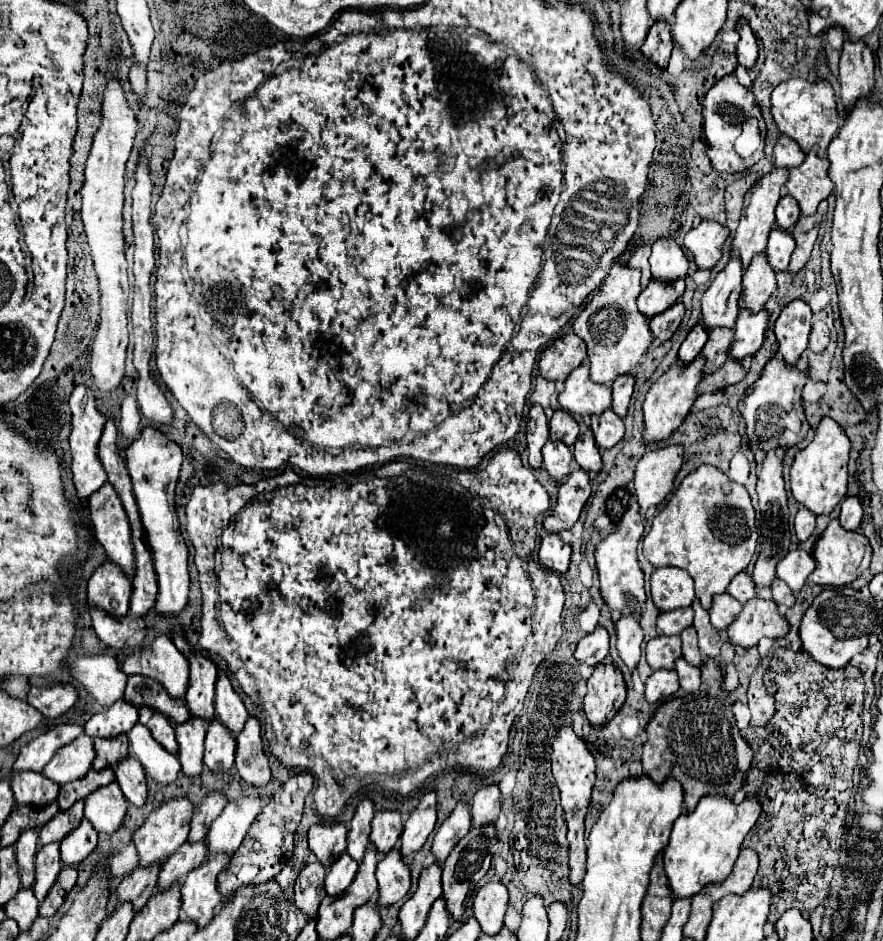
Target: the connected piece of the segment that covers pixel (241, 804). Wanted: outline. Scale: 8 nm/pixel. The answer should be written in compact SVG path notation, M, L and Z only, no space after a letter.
M242 797L236 801L230 801L220 817L210 825L210 831L206 835L208 855L228 855L240 847L242 839L246 837L250 825L262 811L260 799Z

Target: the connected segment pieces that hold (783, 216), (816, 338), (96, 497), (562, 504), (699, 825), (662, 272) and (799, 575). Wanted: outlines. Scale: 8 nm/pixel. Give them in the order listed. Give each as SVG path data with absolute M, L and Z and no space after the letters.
M784 195L778 201L778 207L776 207L776 223L778 223L778 227L790 229L796 223L798 217L800 217L800 205L796 203L796 199L792 199L792 195Z
M814 321L812 331L810 331L810 349L814 353L822 353L830 343L830 329L824 321Z
M104 483L100 491L96 491L88 499L90 517L94 523L96 539L108 553L108 559L116 563L124 575L132 579L132 571L136 571L136 557L132 555L132 529L126 517L126 511L116 495L114 487Z
M582 469L570 473L570 477L562 483L558 491L556 507L544 519L544 529L548 533L560 533L564 529L572 529L588 497L590 497L588 473Z
M708 795L700 799L692 813L682 813L674 821L670 843L664 849L664 869L674 897L692 897L708 883L722 883L732 873L742 841L756 825L760 813L758 795L750 795L742 803L734 803L728 795Z
M662 237L652 245L650 267L652 279L664 279L664 283L672 283L672 279L684 279L688 273L688 261L672 237Z
M792 549L780 563L778 563L778 579L782 579L794 593L798 593L812 569L816 567L810 553L802 549Z

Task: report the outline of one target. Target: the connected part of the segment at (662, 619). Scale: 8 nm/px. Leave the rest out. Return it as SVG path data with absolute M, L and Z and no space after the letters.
M692 607L660 613L660 617L658 617L658 629L664 635L680 635L682 629L686 629L688 625L692 625L692 617L694 617Z

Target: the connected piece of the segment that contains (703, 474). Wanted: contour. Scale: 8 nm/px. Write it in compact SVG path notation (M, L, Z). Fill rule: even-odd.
M700 465L656 515L642 551L654 567L674 565L686 569L694 579L696 597L704 609L710 609L712 595L724 593L732 577L748 567L756 541L756 517L746 487L732 483L728 475L712 465Z

